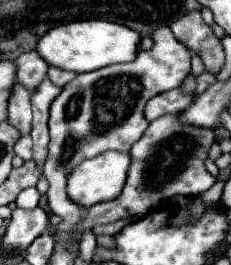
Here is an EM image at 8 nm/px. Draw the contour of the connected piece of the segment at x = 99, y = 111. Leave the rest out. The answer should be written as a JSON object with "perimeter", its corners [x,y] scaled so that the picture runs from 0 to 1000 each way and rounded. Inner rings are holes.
{"perimeter":[[[693,102],[658,132],[658,185],[597,192],[571,238],[468,245],[450,260],[329,283],[268,351],[216,396],[216,547],[208,600],[182,638],[182,668],[208,683],[208,766],[234,811],[268,834],[242,849],[242,887],[260,902],[320,909],[329,864],[364,826],[372,781],[320,766],[286,728],[294,653],[346,623],[364,600],[416,592],[468,562],[563,570],[563,555],[615,517],[641,457],[623,449],[623,396],[684,351],[753,336],[823,275],[823,192],[797,185],[736,102]],[[805,200],[805,208],[788,208]],[[788,245],[805,268],[788,268]]]}

